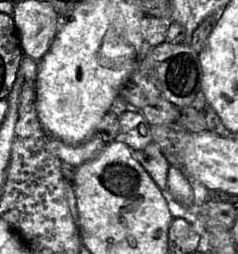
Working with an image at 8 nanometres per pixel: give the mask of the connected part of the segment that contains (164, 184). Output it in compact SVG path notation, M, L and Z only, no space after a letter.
M153 141L143 150L133 151L134 158L144 167L158 187L169 199L174 198L168 190L168 172L170 163Z

